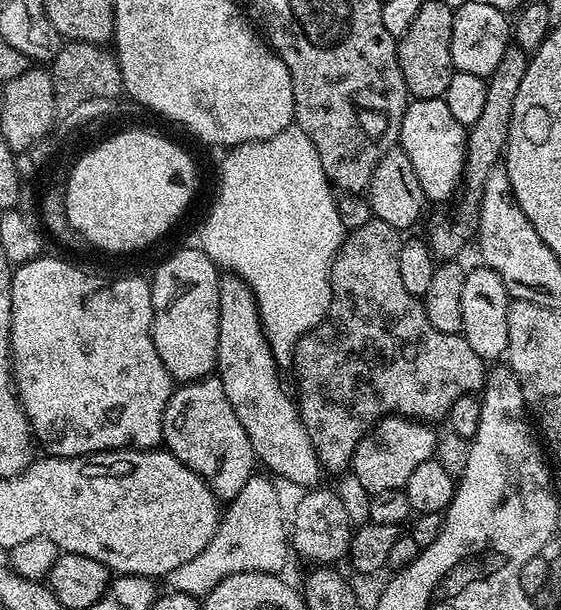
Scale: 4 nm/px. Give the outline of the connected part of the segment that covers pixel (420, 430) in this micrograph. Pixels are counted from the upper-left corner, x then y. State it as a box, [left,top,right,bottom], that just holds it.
[351,416,438,494]

